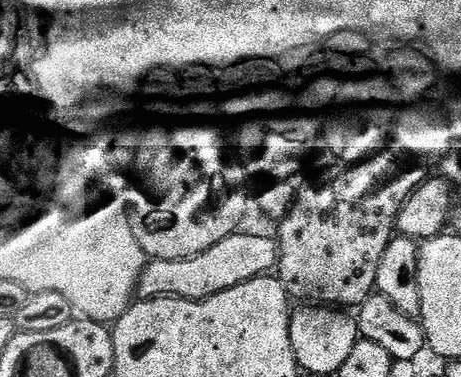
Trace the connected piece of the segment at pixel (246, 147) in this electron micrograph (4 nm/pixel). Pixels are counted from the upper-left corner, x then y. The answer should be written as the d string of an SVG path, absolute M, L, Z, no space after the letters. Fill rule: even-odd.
M268 114L262 118L251 118L239 132L239 156L246 175L264 176L267 182L287 182L303 168L303 163L321 144L321 128L307 116L283 116Z

